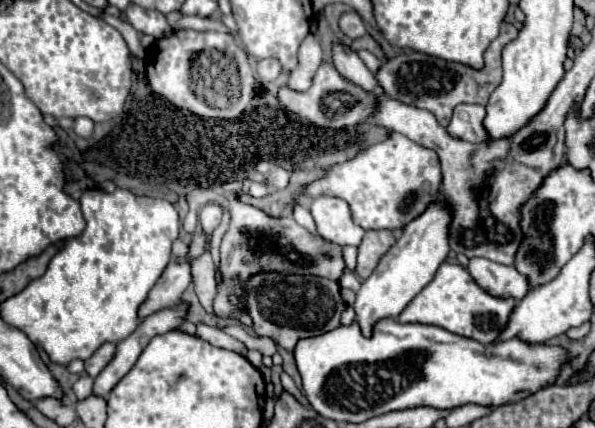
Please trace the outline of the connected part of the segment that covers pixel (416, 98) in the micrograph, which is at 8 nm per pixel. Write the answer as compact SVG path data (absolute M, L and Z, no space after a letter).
M504 22L500 26L500 36L488 46L484 68L476 70L458 62L446 62L442 58L434 58L422 52L410 52L410 54L398 54L390 60L386 60L378 72L374 74L378 80L378 86L388 98L394 98L402 104L412 104L416 108L424 108L432 112L442 126L450 124L452 110L456 104L468 102L468 104L486 104L490 92L500 84L502 80L502 62L500 54L502 48L512 42L518 36L518 28L514 24Z

